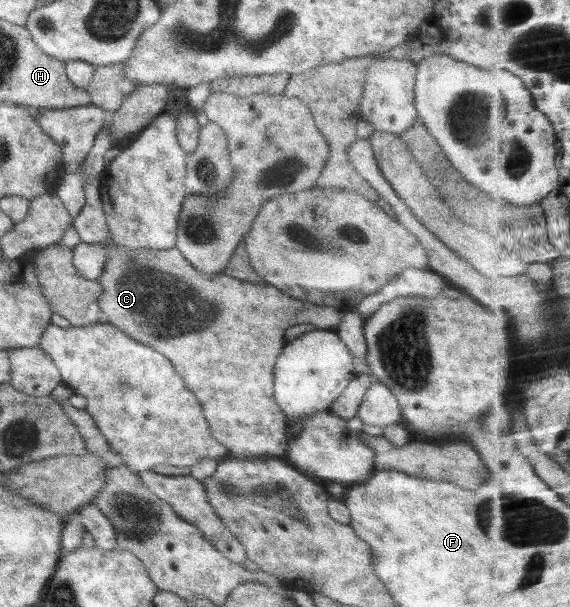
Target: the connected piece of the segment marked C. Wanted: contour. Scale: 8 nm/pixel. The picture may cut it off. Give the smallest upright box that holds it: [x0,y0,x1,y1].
[18,104,343,459]

